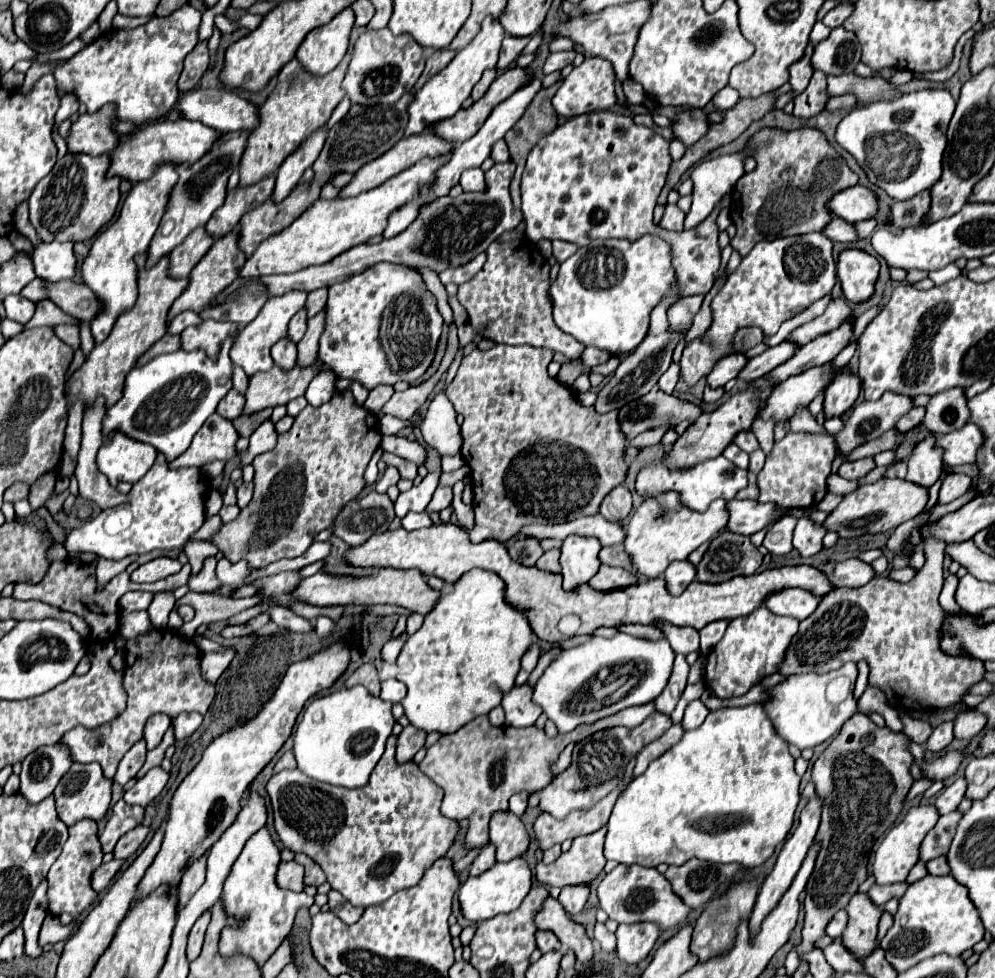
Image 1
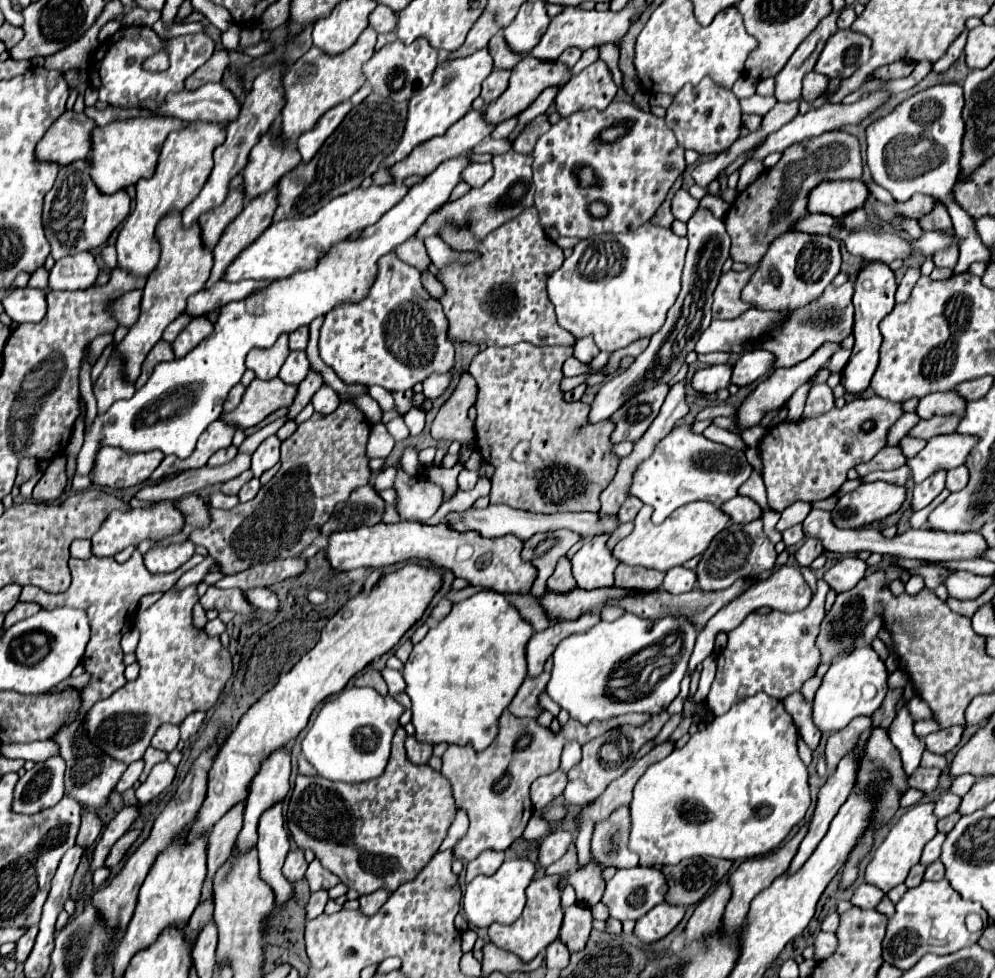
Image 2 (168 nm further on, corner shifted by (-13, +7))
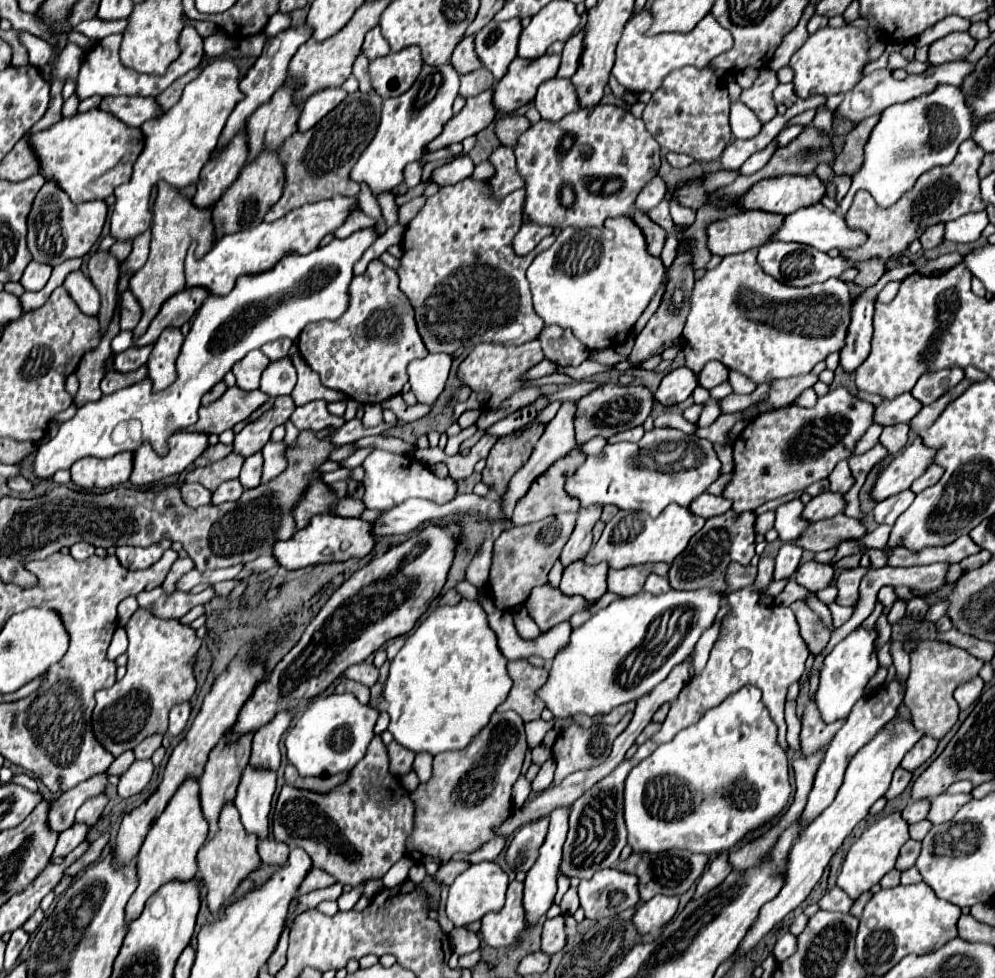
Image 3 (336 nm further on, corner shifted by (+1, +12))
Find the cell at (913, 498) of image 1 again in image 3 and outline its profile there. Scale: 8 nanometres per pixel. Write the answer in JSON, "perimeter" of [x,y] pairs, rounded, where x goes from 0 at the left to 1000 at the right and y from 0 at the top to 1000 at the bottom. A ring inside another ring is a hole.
{"perimeter":[[[826,503],[822,507],[818,507],[806,521],[806,530],[810,534],[820,534],[820,532],[828,532],[828,530],[836,530],[838,526],[846,524],[850,517],[846,505],[838,505],[838,503]]]}

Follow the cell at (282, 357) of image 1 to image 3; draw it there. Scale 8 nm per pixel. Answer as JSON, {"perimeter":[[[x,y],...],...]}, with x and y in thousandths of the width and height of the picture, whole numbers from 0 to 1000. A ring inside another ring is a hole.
{"perimeter":[[[289,366],[271,370],[271,374],[265,378],[263,391],[261,391],[261,399],[265,403],[269,403],[271,407],[293,403],[295,395],[297,395],[297,378]]]}

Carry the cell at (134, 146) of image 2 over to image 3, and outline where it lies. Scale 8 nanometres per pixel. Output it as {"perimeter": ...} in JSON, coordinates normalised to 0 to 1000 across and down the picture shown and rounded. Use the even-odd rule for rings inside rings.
{"perimeter":[[[96,110],[88,115],[76,115],[74,119],[62,121],[60,125],[56,125],[46,133],[30,137],[28,147],[40,166],[40,178],[46,184],[54,184],[70,200],[74,209],[80,209],[90,204],[105,204],[121,188],[127,188],[131,184],[133,170],[145,151],[145,137],[141,135],[141,131],[131,131],[123,127],[123,123],[119,123],[115,117]]]}

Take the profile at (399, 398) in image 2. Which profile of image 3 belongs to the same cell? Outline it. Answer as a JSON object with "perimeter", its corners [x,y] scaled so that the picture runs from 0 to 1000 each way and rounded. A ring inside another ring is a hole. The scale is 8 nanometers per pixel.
{"perimeter":[[[394,405],[390,407],[388,411],[384,411],[384,417],[390,417],[398,423],[398,427],[406,429],[406,431],[416,431],[416,429],[422,429],[424,425],[428,425],[432,421],[432,415],[426,415],[426,413],[416,413],[416,415],[410,415],[404,405]]]}

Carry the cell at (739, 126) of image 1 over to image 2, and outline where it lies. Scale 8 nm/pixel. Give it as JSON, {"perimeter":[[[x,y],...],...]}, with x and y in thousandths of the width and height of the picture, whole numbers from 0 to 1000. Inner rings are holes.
{"perimeter":[[[673,197],[673,199],[671,199],[671,203],[669,203],[669,206],[663,210],[663,214],[659,216],[659,220],[655,222],[655,228],[663,230],[663,232],[673,232],[673,228],[677,226],[677,222],[675,222],[675,216],[673,216],[675,201],[677,201],[677,197]]]}

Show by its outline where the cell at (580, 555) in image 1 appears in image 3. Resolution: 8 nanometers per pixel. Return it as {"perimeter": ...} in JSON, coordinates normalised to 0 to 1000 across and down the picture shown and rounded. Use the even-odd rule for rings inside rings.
{"perimeter":[[[585,573],[577,575],[565,587],[563,603],[567,609],[585,609],[589,613],[589,622],[593,622],[593,618],[609,607],[609,585],[609,577],[589,579]]]}

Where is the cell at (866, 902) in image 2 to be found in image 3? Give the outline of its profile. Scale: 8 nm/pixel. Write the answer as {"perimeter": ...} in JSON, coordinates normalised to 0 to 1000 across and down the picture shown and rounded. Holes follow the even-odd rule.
{"perimeter":[[[844,908],[832,910],[832,912],[822,920],[824,930],[832,930],[832,933],[852,933],[856,924],[858,924],[858,922],[856,922],[856,920],[850,916],[850,912],[844,910]]]}

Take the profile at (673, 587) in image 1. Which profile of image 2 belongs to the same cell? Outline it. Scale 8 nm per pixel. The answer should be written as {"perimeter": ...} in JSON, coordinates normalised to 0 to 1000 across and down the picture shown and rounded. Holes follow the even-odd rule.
{"perimeter":[[[675,580],[673,584],[669,584],[665,602],[675,608],[683,608],[683,606],[691,606],[695,602],[702,602],[699,586],[689,580]]]}

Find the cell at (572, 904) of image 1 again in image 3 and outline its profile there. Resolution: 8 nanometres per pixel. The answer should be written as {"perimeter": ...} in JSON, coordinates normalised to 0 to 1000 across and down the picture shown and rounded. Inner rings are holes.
{"perimeter":[[[559,937],[555,941],[547,943],[547,951],[545,951],[545,973],[555,978],[559,973],[563,973],[569,965],[569,953],[567,953],[567,939]]]}

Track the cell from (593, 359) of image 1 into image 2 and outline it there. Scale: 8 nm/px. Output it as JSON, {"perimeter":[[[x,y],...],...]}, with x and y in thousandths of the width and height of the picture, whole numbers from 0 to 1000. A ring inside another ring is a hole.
{"perimeter":[[[587,345],[587,347],[581,347],[579,353],[577,353],[577,365],[583,367],[585,371],[593,371],[599,363],[603,361],[603,357],[599,357],[595,345]]]}

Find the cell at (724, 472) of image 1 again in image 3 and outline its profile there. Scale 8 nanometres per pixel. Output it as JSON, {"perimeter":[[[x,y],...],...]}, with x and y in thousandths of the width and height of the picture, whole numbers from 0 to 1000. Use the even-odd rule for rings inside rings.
{"perimeter":[[[657,438],[641,452],[609,454],[601,466],[589,466],[587,474],[569,491],[569,505],[581,509],[583,519],[615,515],[623,521],[645,521],[661,528],[671,515],[693,515],[722,487],[724,470],[716,452],[677,438]]]}

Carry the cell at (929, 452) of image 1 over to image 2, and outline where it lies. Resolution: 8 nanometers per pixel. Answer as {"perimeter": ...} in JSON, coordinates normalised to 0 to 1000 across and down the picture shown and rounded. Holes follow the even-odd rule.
{"perimeter":[[[943,480],[937,488],[929,490],[927,494],[921,494],[919,508],[917,508],[917,520],[923,522],[931,518],[939,508],[943,508],[949,500],[949,492],[951,492],[951,480]]]}

